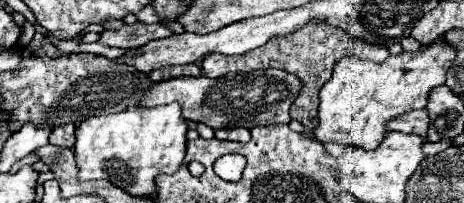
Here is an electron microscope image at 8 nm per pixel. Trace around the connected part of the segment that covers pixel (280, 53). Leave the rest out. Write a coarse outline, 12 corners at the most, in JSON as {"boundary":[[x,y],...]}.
{"boundary":[[312,21],[242,53],[210,53],[206,77],[284,69],[304,81],[290,115],[316,127],[318,91],[342,57],[384,61],[386,47]]}

